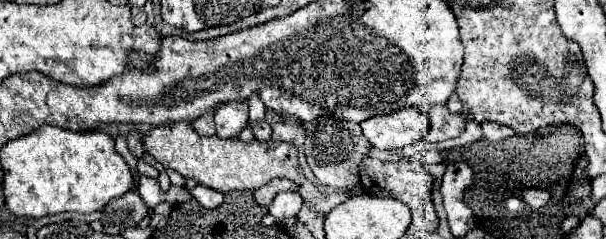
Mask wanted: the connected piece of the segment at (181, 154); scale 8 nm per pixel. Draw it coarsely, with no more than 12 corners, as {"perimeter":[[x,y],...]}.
{"perimeter":[[157,126],[145,150],[165,168],[219,190],[289,178],[319,216],[355,190],[319,192],[297,148],[275,140],[199,136]]}

